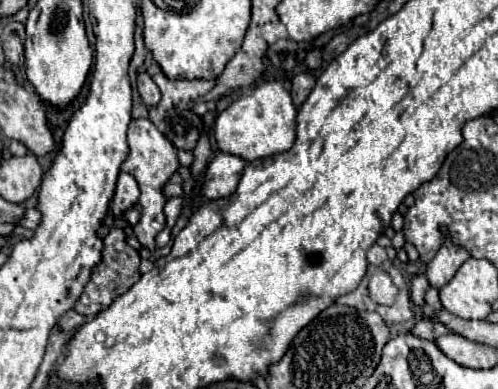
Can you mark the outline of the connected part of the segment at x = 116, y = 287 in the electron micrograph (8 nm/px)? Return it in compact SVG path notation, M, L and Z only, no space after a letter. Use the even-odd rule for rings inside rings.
M112 227L110 233L108 233L106 239L104 239L102 261L92 269L90 281L86 283L84 293L82 293L82 297L78 299L78 303L76 303L74 309L76 309L80 315L86 315L86 317L92 319L92 317L98 315L104 307L108 307L116 297L124 295L138 279L140 279L140 255L138 255L136 249L132 249L132 247L126 243L126 233L124 233L124 229Z

